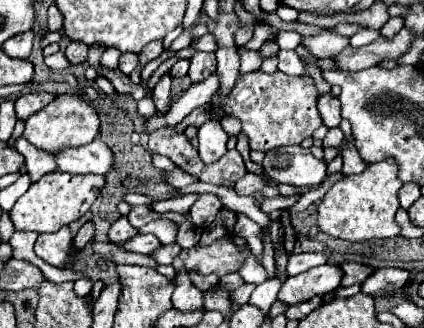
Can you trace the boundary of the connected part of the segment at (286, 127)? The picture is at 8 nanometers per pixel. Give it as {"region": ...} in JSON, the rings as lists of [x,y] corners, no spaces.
{"region":[[[255,70],[239,74],[231,92],[227,96],[217,92],[211,98],[211,104],[219,104],[225,116],[239,118],[241,132],[247,134],[251,150],[267,152],[279,146],[301,144],[301,140],[309,138],[323,124],[317,112],[317,98],[317,88],[309,76],[289,76],[279,70],[273,74]]]}

